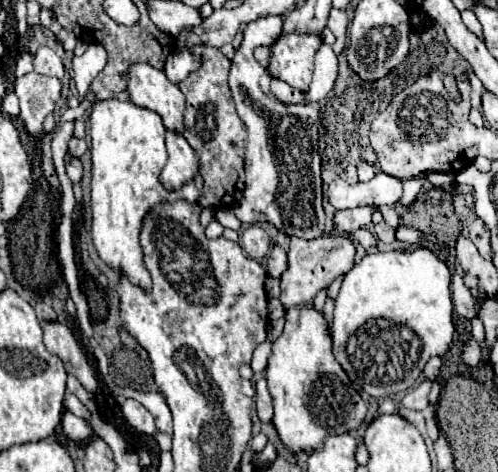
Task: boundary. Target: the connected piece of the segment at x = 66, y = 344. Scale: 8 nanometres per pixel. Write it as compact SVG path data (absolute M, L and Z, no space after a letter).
M45 321L43 323L43 341L47 351L55 353L63 363L67 373L75 375L81 385L87 391L95 391L97 389L97 379L87 363L87 357L83 355L79 343L75 341L71 329L59 321Z

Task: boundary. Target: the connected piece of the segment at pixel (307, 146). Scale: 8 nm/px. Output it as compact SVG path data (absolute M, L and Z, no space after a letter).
M270 15L247 24L245 39L233 59L233 67L229 73L229 89L237 107L241 121L247 127L247 143L245 143L245 191L243 199L233 207L235 215L243 225L257 225L269 223L279 233L289 237L301 239L319 239L327 235L325 223L325 209L323 209L323 181L321 181L321 155L319 155L319 111L313 105L285 105L269 91L271 75L265 67L261 67L255 57L253 49L259 45L271 45L283 27L283 17Z

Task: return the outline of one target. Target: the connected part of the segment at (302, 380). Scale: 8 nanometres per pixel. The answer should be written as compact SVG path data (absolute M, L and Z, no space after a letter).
M313 305L291 307L291 311L287 311L285 327L273 343L265 377L275 405L273 425L283 445L293 453L315 451L323 445L327 435L341 435L357 429L365 419L367 405L335 361L329 325L323 313Z

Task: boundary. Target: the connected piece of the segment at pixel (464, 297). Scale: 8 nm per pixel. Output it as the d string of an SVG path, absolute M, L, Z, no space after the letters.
M455 273L451 287L453 287L453 305L455 305L455 311L457 311L461 317L473 319L473 317L475 317L473 297L471 297L471 293L467 291L467 287L465 287L463 281L461 281L461 273Z

